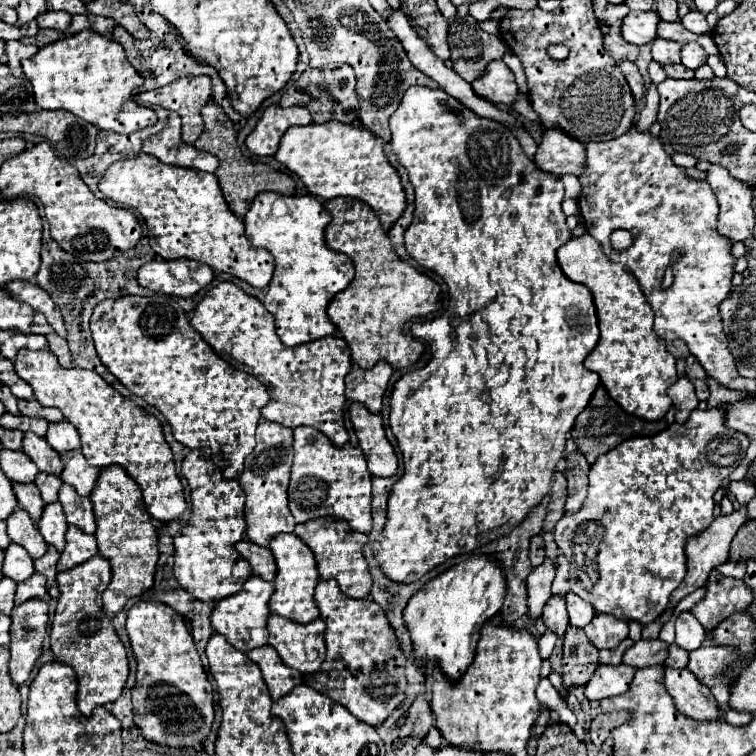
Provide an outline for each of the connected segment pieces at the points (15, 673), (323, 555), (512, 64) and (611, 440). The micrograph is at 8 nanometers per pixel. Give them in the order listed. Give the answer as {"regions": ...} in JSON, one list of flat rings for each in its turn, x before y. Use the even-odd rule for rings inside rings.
{"regions":[[[29,599,17,605,11,613,11,661,9,675,15,685,23,685,41,655,41,645,47,629,47,603,43,599]],[[317,517,311,521,299,523,299,525,295,525,295,533,315,553,321,579,335,579,339,583,341,591,353,599,365,599,369,595,371,585,373,585,373,577,371,577,369,565,363,557,363,551,361,551,361,547,369,539,365,533,353,531,347,521,335,519,335,517]],[[508,51,504,54,502,60,511,69,511,71,513,71,519,92,523,93,523,95,528,95,527,79,518,57,511,51]],[[599,385,589,401,589,405,579,413,579,417,575,419,575,425,571,429,571,437,577,445,577,451,585,455,587,463,591,465,599,455,607,453,609,449,613,449,615,445,619,445,621,441,625,439,631,439,631,437,649,437,649,435,655,435,659,433,661,427,659,423,651,423,651,421,643,421,639,417,633,417,629,413,625,413,607,393,607,389,603,385]]]}

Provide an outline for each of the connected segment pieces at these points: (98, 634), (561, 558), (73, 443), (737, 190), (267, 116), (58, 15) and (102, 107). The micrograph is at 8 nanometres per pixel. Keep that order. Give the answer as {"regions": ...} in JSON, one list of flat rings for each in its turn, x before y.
{"regions":[[[99,555,75,569,57,573,61,595,53,619,51,651,55,653,57,661,67,663,69,667,75,669,79,685,77,707,87,717,93,713,95,707,103,707,107,703,117,701,119,695,123,693,129,675,129,661,125,647,119,641,117,633,113,631,111,619,105,617,105,613,101,611,101,593,107,589,109,581,111,581,111,565,107,559]],[[563,553,557,555,557,575,553,581,553,593,567,595,569,591,569,561]],[[69,421,51,423,49,429,47,429,45,439,47,439,47,443,49,443,57,453,65,453,65,451,71,451,71,449,79,449,79,447,81,447,81,443,79,443,79,433,77,433,77,429,75,429]],[[711,165,707,181,719,201,717,229,731,241,745,241,755,229,755,211,751,201,751,187,735,177,721,165]],[[271,105,263,111,257,127,251,131,245,145,255,155,275,155,279,141,289,127,309,125,309,123,311,123,311,113,305,107,293,105,283,109,279,105]],[[45,11,43,15,39,15,37,19,37,25,41,29,49,27,49,29,57,29,57,31,67,31,69,23,71,23,71,15,69,13,63,13,63,11]],[[81,31,43,47,31,59,23,59,21,65,41,109,65,109,99,129,127,135,157,121,153,109,133,101,133,93,143,85,143,77,127,61,123,47,111,37]]]}

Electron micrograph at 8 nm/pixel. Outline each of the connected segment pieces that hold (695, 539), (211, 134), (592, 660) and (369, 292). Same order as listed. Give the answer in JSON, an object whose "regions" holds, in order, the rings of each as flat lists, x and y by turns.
{"regions":[[[741,505,731,515,719,515,719,517,715,517,707,529,703,529,699,535,693,535,691,541,687,541,687,547,685,547,685,551,687,551,687,575,685,575,683,583,679,585,679,589,675,589,675,593,671,595,671,605,669,607,675,607,685,595,693,593,697,587,703,587,707,583,707,579,709,579,709,573,717,565,721,565,721,563,727,561,731,541,733,541,737,529,743,523,747,523,747,519,749,519,747,517,747,505]],[[207,103,201,109,201,117,205,121,205,129,193,145,201,151,213,153,219,159,219,167,217,167,215,175,219,179,225,201,229,203,231,211,237,217,243,217,247,213,247,209,251,207,251,197,259,191,275,191,275,193,283,193,283,195,293,195,295,183,287,173,275,171,275,169,271,169,269,165,263,165,263,163,251,163,247,157,243,157,243,153,237,145,237,131,233,127,233,121,227,117,227,113,223,111,223,107,219,103]],[[569,625,563,641,563,687,571,691,573,687,585,685,595,667,599,665,599,649,591,645,581,627]],[[363,205,357,221,333,219,325,229,325,243,333,251,347,255,355,267,355,279,331,299,327,309,329,319,349,345,353,363,361,369,371,369,377,361,389,361,393,369,415,363,423,353,423,343,403,335,403,327,411,319,425,317,437,309,439,285,397,257,379,219,367,205]]]}

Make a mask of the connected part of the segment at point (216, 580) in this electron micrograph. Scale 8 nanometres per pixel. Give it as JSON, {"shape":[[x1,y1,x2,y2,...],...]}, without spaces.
{"shape":[[193,449,181,467,191,487,193,513,185,529,175,537,175,565,173,573,179,585,195,599,205,603,219,603,223,597,237,593,243,581,251,577,251,565,235,553,235,543,245,535,245,493,237,479,225,479,221,469,213,463,209,449]]}

